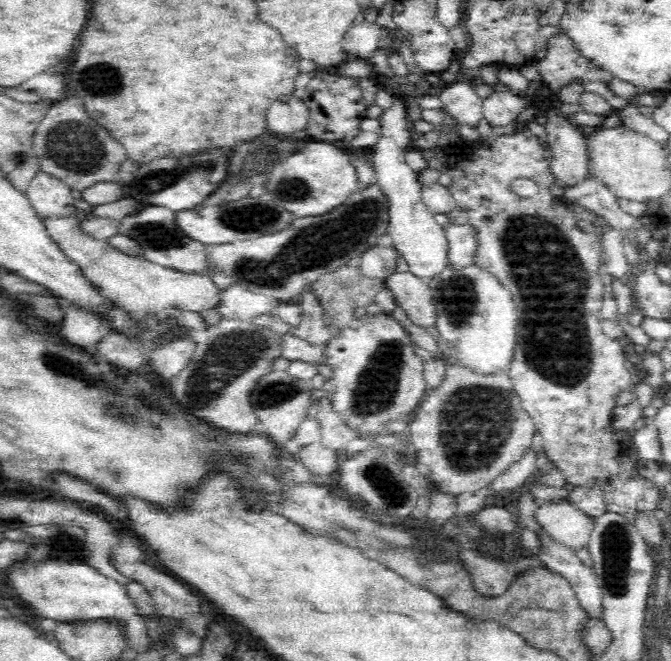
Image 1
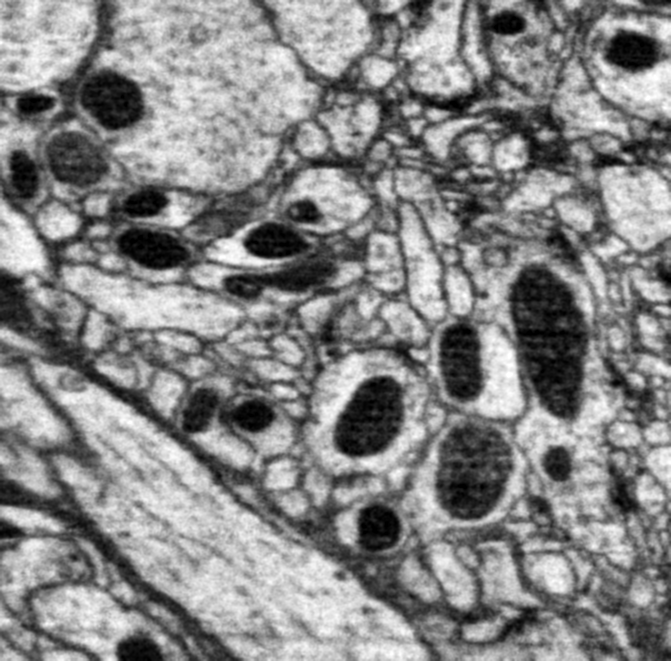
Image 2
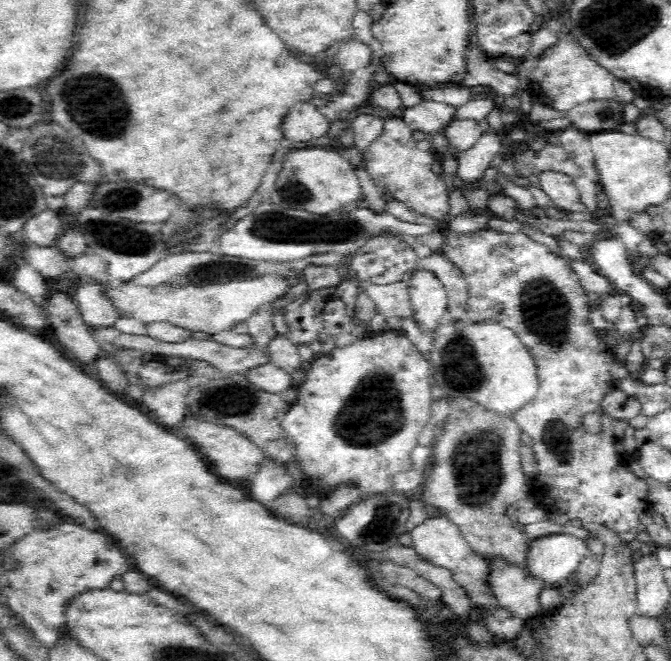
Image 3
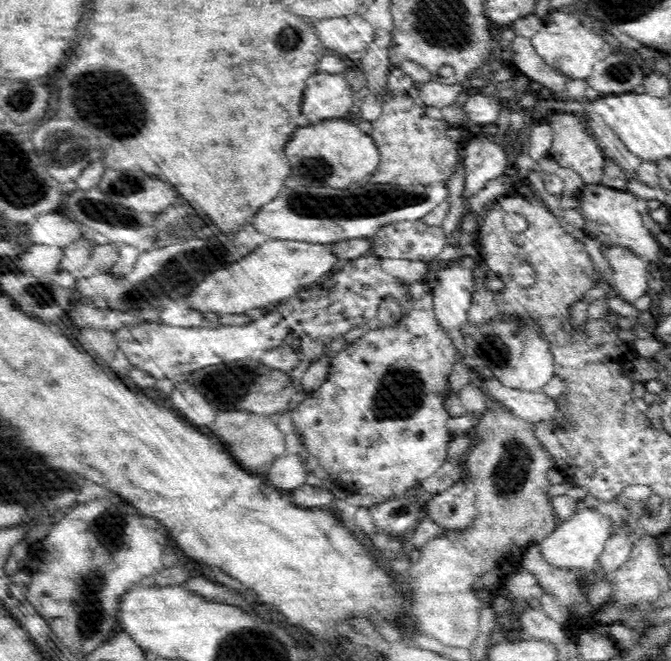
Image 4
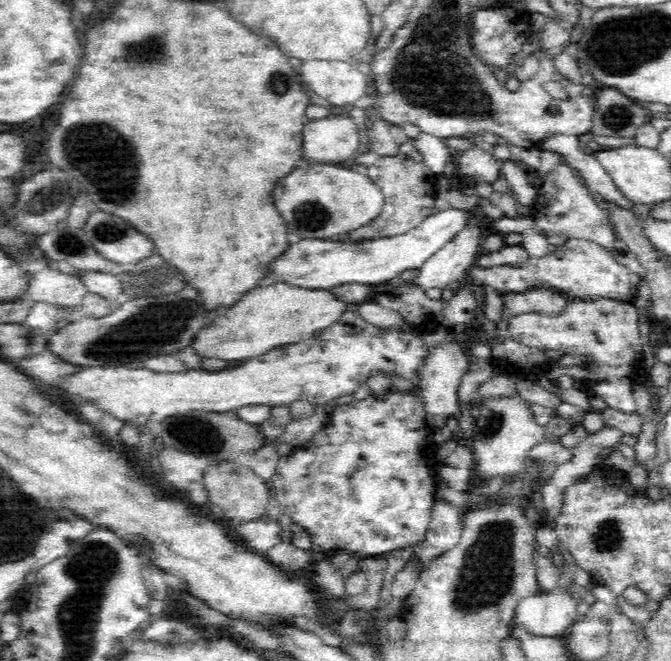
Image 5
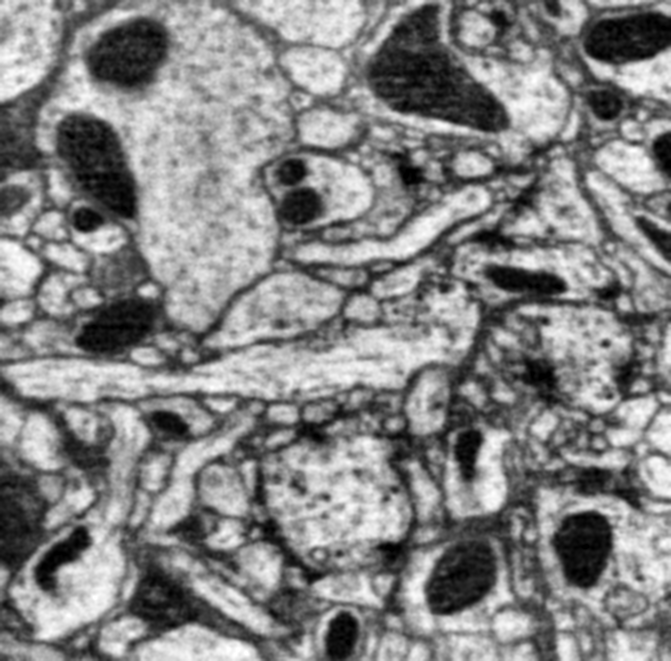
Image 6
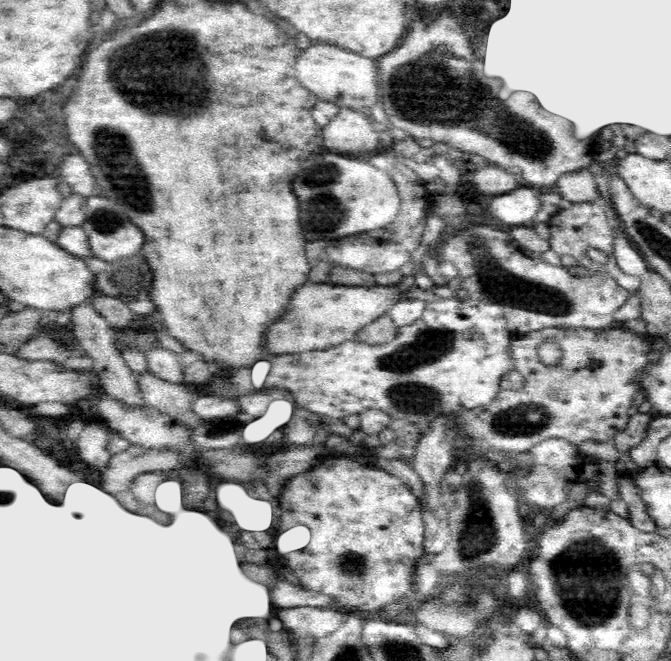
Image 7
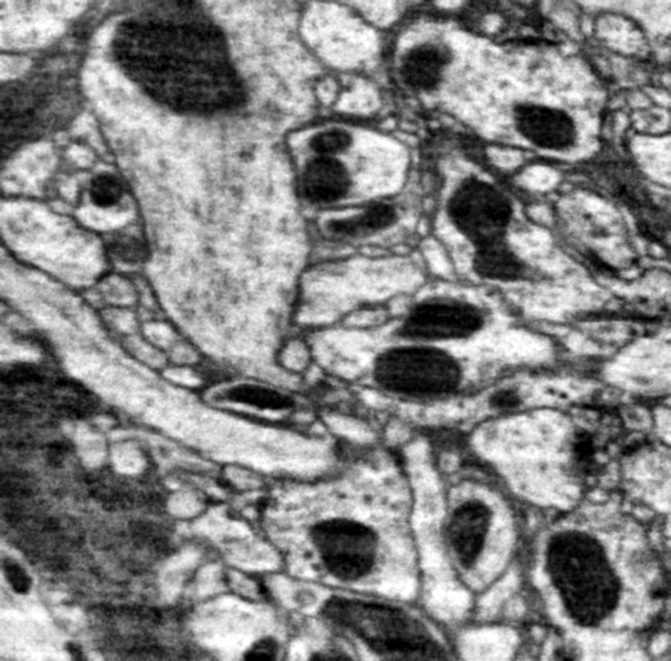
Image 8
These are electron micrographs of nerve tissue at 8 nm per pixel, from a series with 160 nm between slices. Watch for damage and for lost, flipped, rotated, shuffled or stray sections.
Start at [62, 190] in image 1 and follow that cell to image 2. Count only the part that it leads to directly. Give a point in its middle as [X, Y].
[55, 220]

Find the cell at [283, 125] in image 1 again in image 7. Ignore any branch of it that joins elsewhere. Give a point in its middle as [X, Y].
[349, 131]

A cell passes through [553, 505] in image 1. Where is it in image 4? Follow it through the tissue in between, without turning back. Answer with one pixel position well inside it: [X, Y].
[578, 543]

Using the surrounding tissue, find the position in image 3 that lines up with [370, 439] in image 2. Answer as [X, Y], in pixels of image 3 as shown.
[373, 416]

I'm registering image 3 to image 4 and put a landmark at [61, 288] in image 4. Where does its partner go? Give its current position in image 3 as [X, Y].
[38, 305]

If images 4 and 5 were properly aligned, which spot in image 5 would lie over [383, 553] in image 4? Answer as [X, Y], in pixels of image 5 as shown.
[369, 597]

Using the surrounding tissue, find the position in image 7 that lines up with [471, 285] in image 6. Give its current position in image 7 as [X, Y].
[492, 295]

